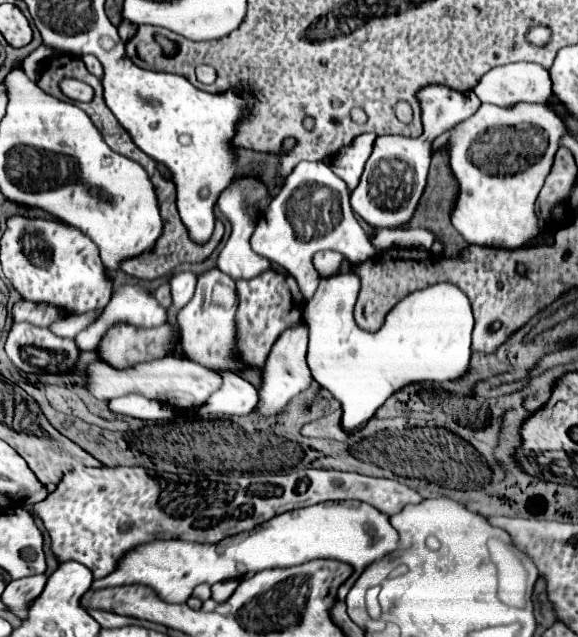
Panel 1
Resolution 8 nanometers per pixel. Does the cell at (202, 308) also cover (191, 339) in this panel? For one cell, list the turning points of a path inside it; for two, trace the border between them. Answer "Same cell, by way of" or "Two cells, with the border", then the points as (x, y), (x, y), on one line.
Same cell, by way of (198, 323)

